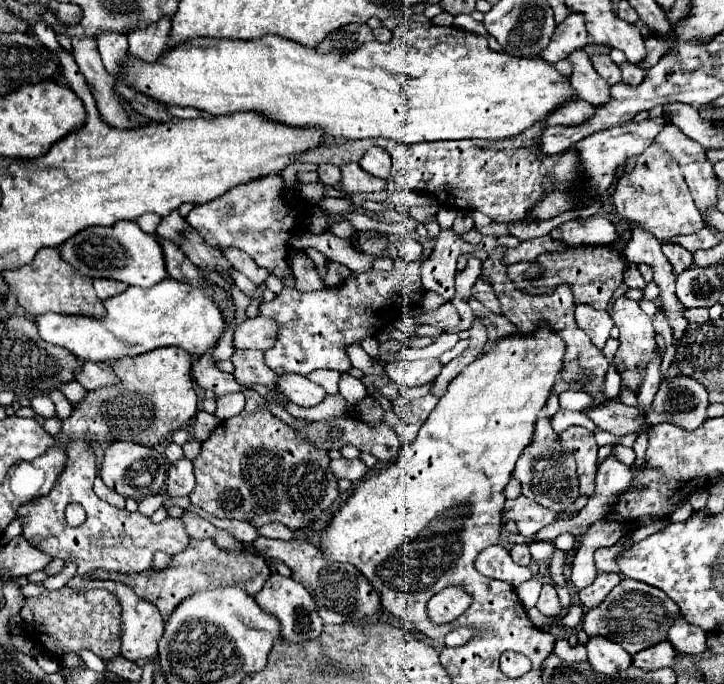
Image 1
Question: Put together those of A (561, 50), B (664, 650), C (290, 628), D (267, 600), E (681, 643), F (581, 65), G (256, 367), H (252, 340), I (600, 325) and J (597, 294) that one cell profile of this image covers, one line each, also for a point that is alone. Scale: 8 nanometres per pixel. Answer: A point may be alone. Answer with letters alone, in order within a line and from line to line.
A
B
C D
E
F
G
H
I
J

